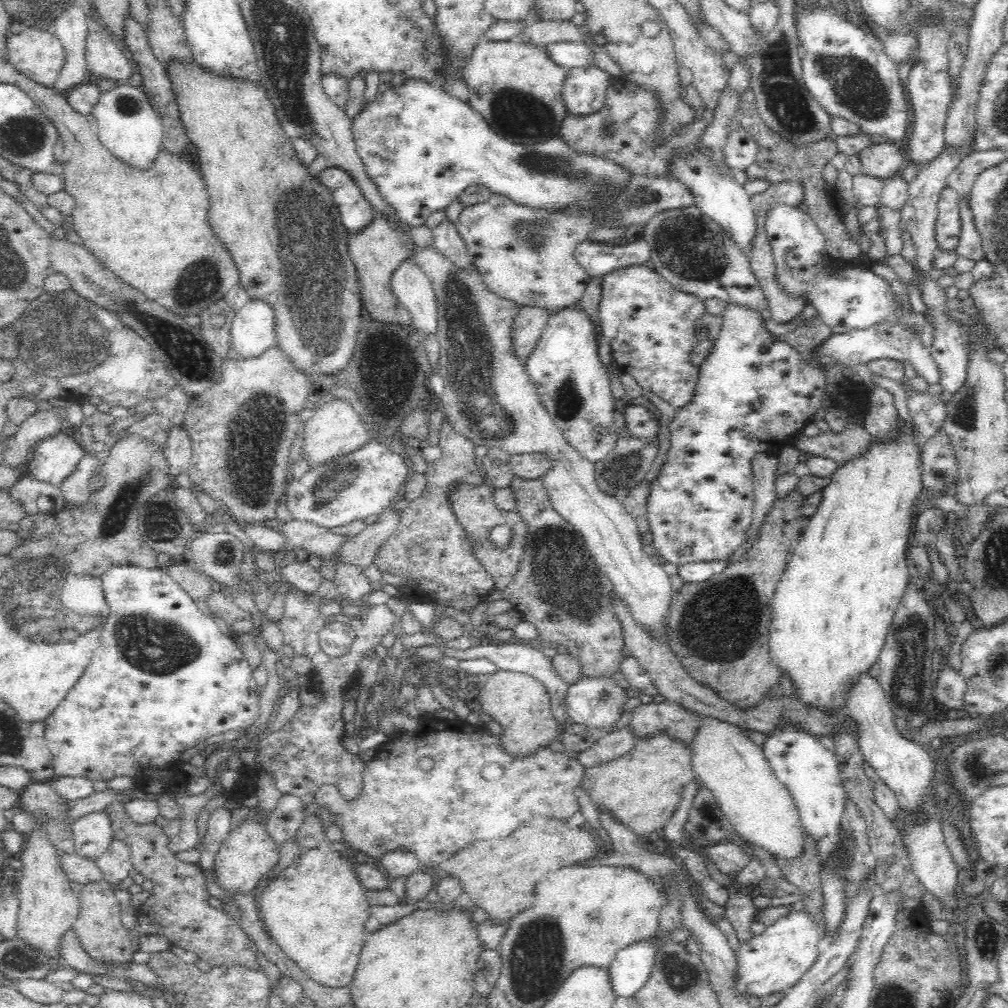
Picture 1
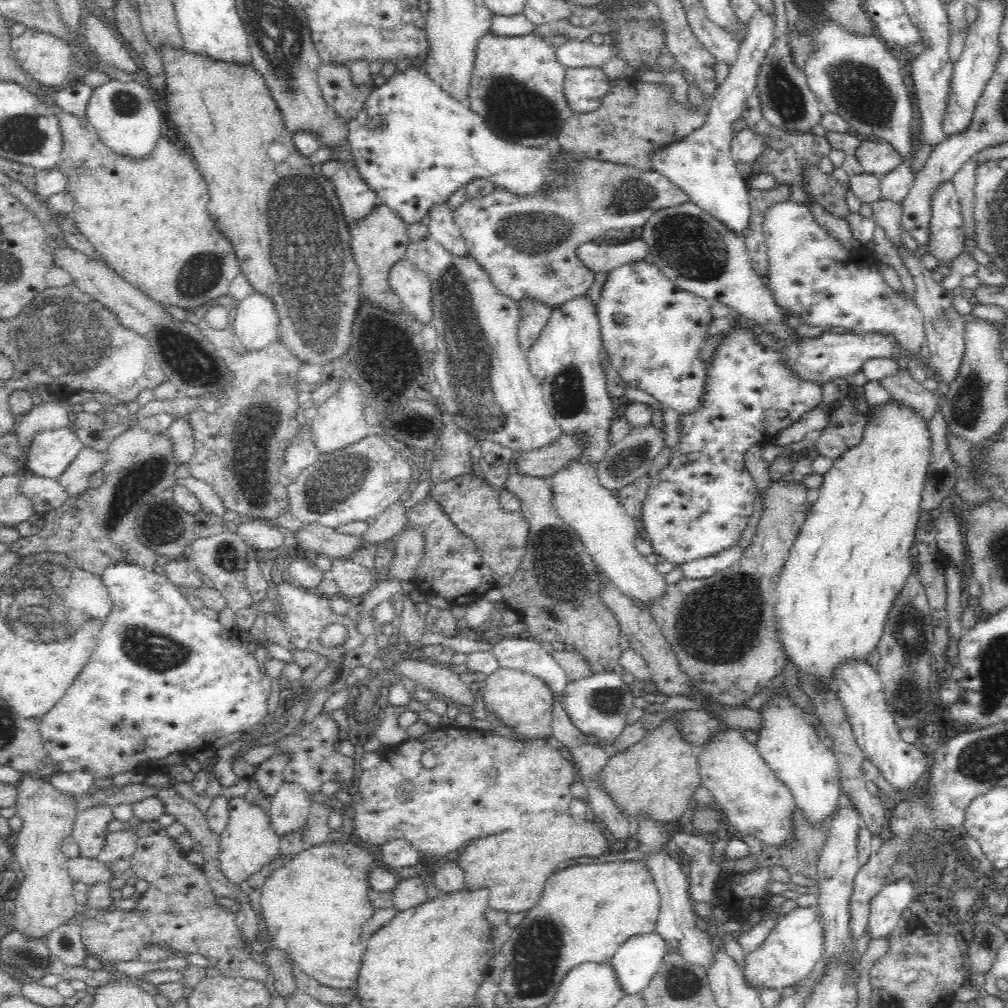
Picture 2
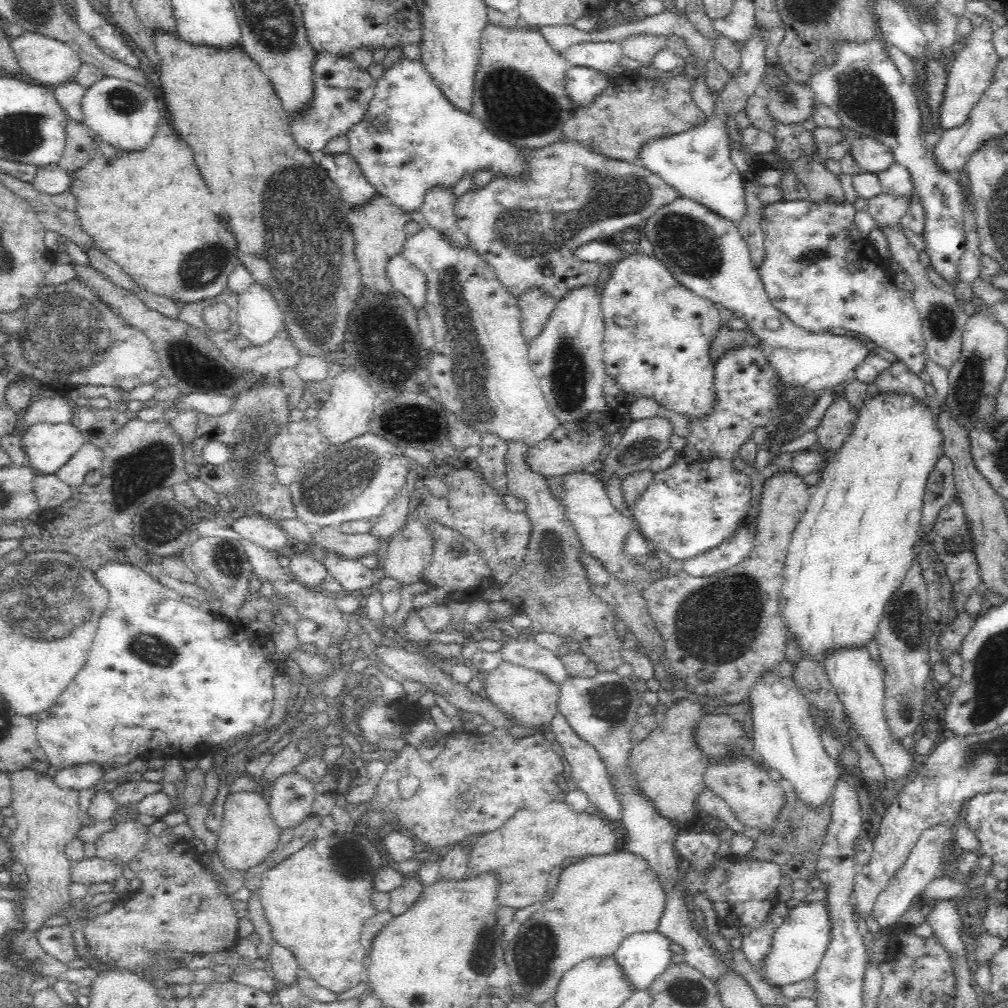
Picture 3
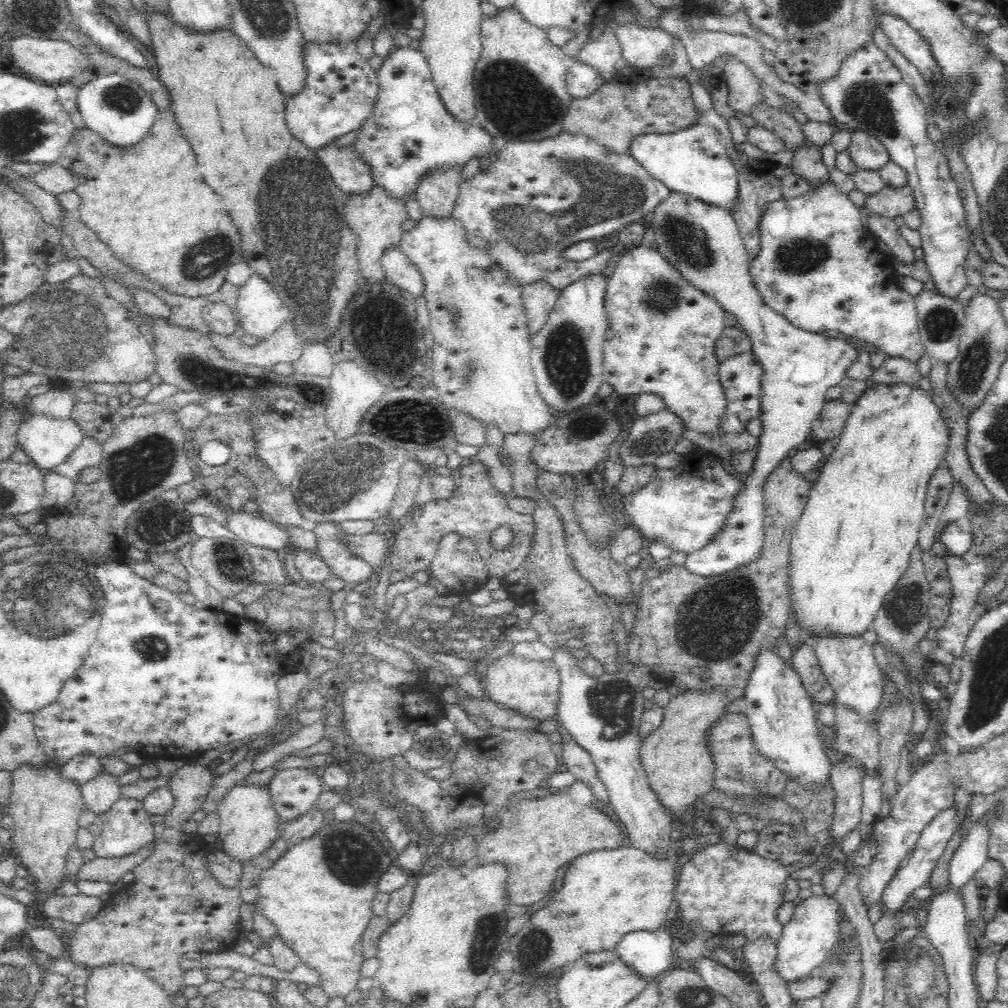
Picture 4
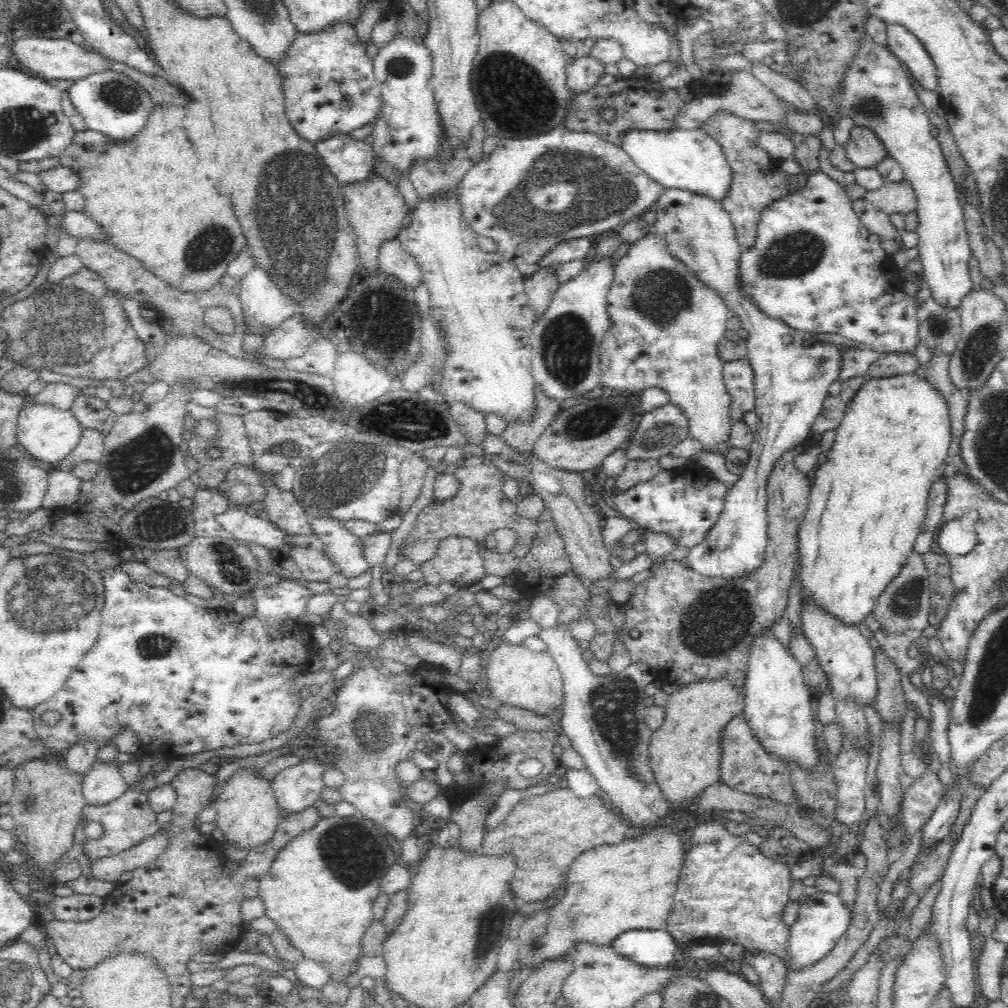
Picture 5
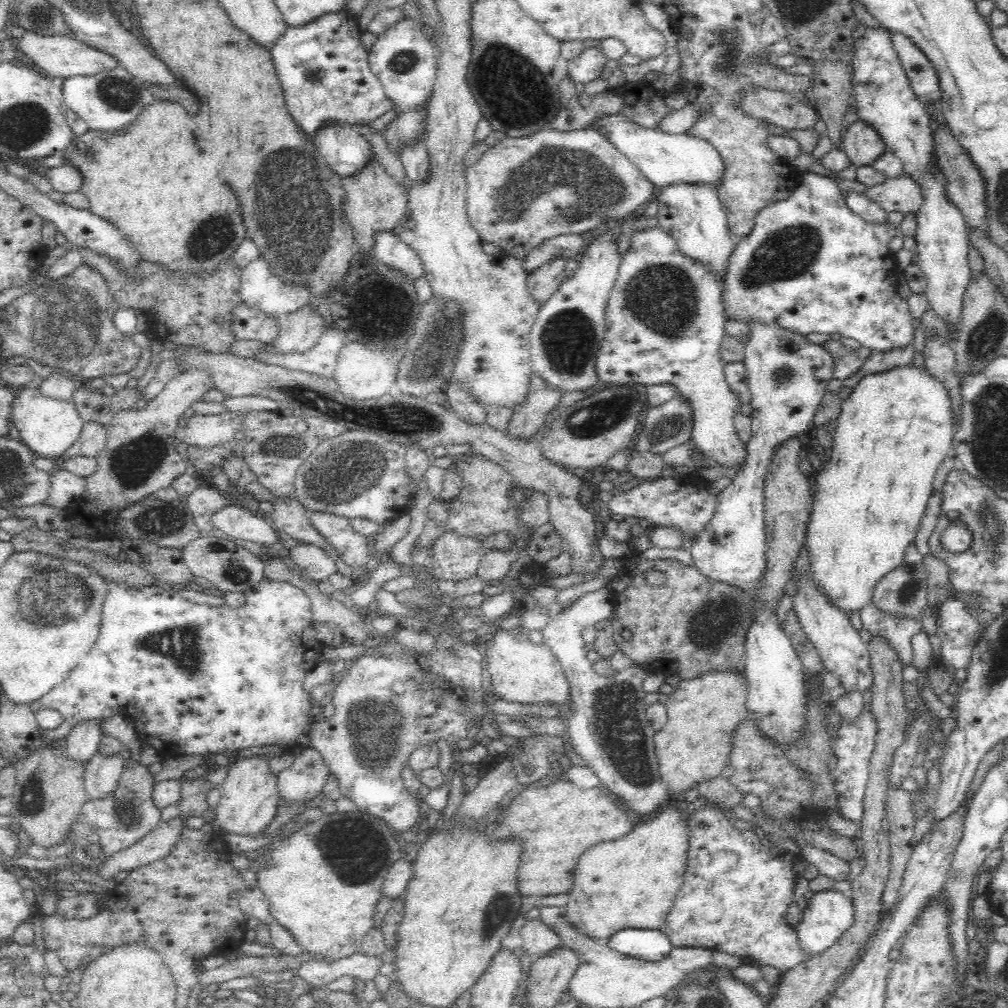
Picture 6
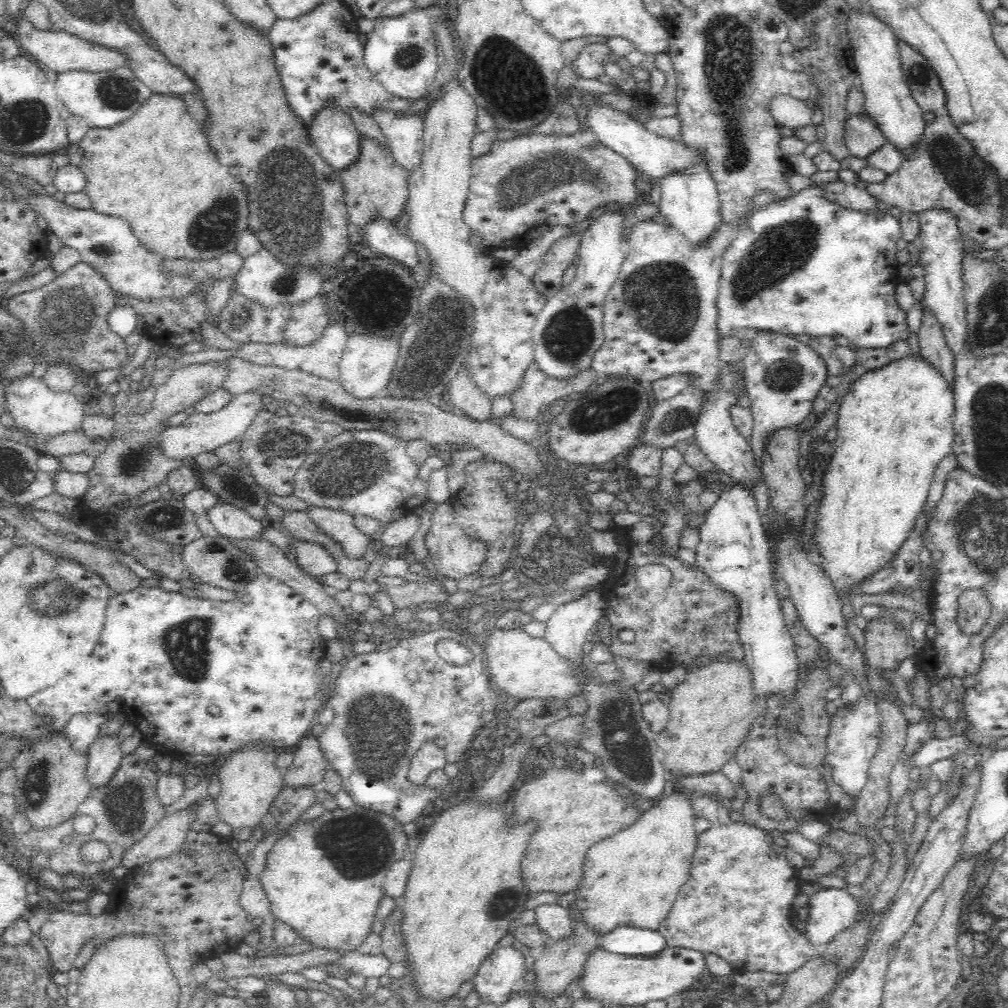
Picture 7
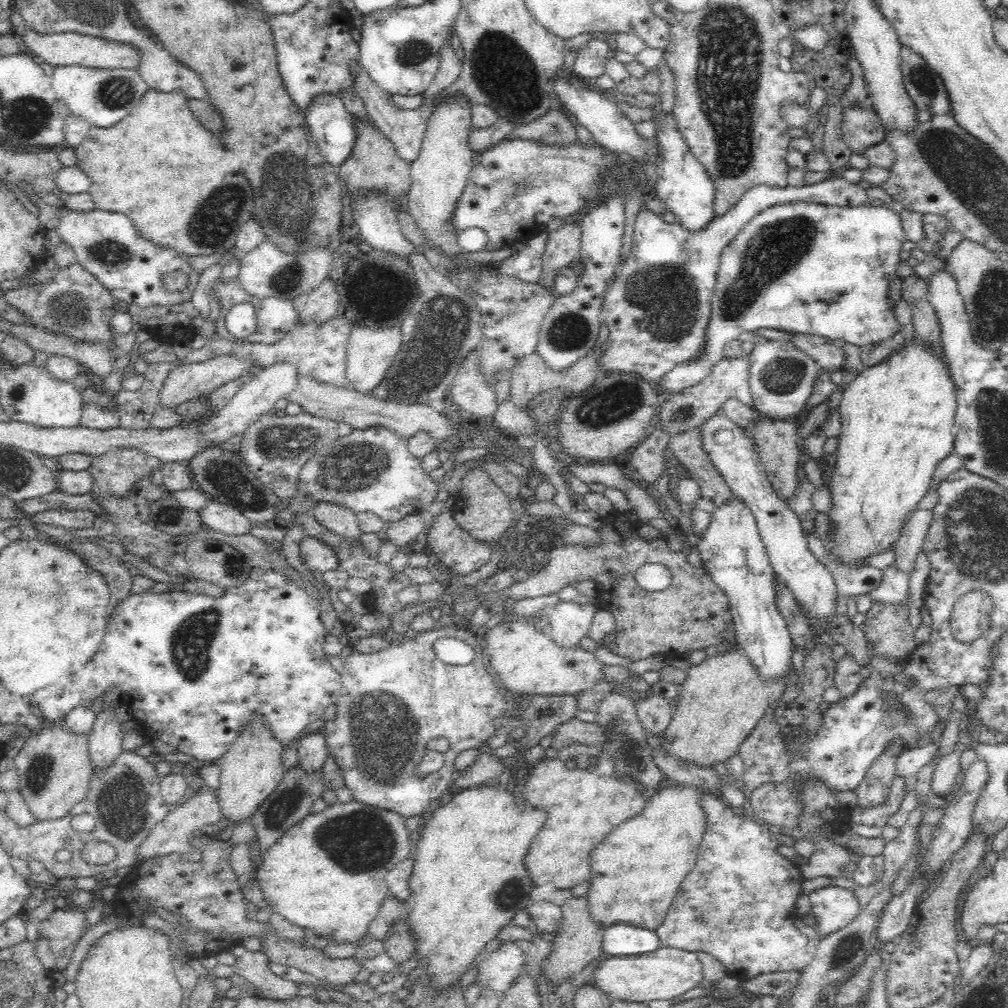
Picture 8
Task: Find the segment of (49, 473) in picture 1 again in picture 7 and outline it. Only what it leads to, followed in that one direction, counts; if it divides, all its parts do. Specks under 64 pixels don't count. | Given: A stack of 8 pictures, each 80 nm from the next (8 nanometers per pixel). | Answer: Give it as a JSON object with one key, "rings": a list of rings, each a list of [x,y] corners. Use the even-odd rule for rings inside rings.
{"rings":[[[31,375],[31,376],[26,376],[26,378],[20,378],[20,380],[2,380],[5,388],[6,389],[6,407],[8,407],[8,414],[14,419],[14,422],[17,424],[17,428],[19,428],[19,430],[21,430],[22,432],[25,432],[26,435],[30,435],[30,439],[32,439],[32,441],[34,441],[34,445],[36,445],[36,449],[41,453],[43,454],[43,452],[41,452],[41,450],[39,450],[40,448],[44,448],[46,447],[51,441],[54,441],[55,439],[60,439],[61,437],[64,437],[65,435],[74,435],[75,433],[74,432],[78,432],[78,430],[81,430],[82,428],[82,424],[83,424],[83,421],[85,420],[85,414],[84,414],[84,411],[82,410],[82,405],[81,405],[81,402],[77,399],[76,396],[73,395],[72,391],[71,392],[66,392],[66,394],[56,394],[55,392],[50,392],[48,390],[48,388],[46,388],[46,386],[44,386],[44,383],[42,381],[42,379],[38,378],[38,377],[35,377],[34,375]]]}

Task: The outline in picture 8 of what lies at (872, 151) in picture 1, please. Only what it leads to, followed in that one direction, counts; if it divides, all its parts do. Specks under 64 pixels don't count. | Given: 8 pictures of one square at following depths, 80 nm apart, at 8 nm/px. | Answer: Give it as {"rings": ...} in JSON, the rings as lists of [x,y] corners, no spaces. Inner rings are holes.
{"rings":[[[867,105],[845,107],[842,128],[843,139],[852,153],[864,155],[868,148],[886,140],[887,130]]]}

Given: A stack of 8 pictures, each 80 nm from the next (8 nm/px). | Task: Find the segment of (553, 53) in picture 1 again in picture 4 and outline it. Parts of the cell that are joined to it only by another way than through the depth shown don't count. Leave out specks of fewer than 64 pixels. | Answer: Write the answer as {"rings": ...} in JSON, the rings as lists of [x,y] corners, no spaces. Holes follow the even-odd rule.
{"rings":[[[606,30],[596,40],[587,41],[576,54],[576,60],[595,68],[604,77],[604,82],[615,78],[616,62],[623,58],[621,44],[612,31]]]}

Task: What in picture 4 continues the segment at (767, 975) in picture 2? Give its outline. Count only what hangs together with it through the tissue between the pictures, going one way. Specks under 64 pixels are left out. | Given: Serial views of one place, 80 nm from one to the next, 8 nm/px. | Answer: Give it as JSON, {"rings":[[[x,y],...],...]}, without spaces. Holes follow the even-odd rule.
{"rings":[[[827,894],[812,895],[795,905],[790,922],[784,925],[776,943],[773,971],[784,982],[797,982],[816,973],[818,965],[833,949],[838,936],[838,924],[842,920],[838,914],[837,901]]]}

